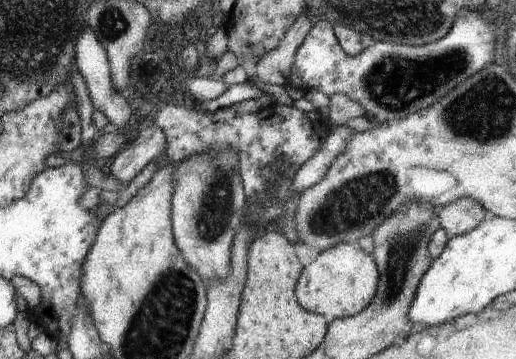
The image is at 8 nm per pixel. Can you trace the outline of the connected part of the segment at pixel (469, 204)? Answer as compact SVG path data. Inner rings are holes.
M462 197L450 204L436 207L435 213L441 227L448 235L461 235L490 217L486 208L472 197Z

